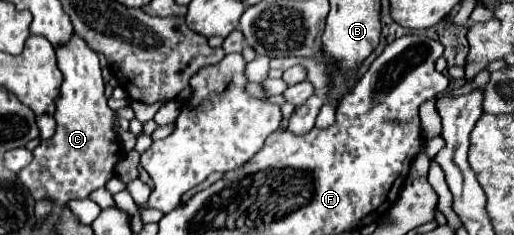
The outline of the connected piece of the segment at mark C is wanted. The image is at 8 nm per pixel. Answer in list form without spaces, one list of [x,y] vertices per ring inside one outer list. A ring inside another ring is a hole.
[[[72,33],[72,37],[56,47],[58,67],[64,75],[62,95],[56,101],[56,135],[50,141],[42,141],[32,153],[34,159],[28,167],[18,173],[18,179],[28,187],[30,195],[38,199],[54,199],[58,207],[70,199],[86,199],[98,187],[114,175],[118,163],[120,143],[114,129],[114,111],[108,107],[104,97],[104,81],[100,73],[98,53],[88,43]]]

